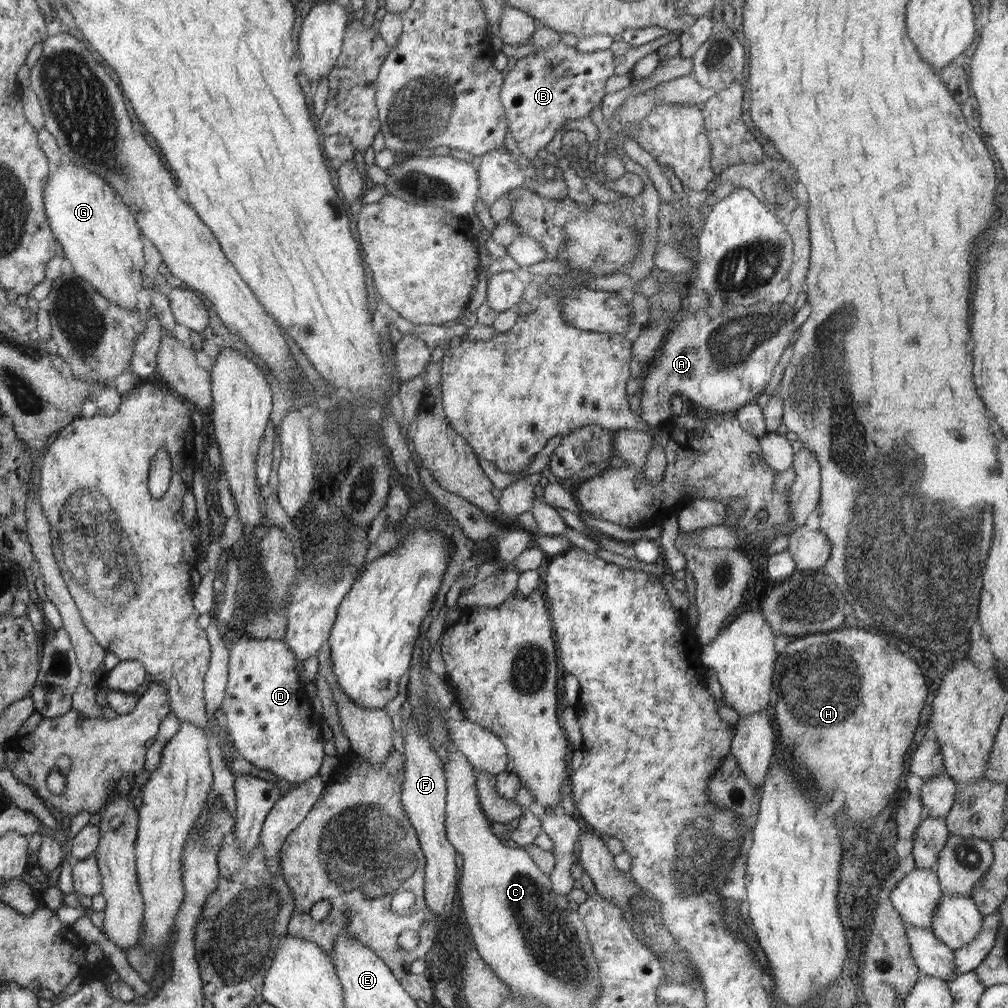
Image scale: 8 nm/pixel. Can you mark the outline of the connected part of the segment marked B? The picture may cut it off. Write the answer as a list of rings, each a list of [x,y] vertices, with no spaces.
[[[560,42],[554,46],[551,46],[550,48],[536,49],[536,51],[538,51],[536,55],[533,55],[532,52],[528,56],[520,58],[512,70],[507,69],[506,67],[506,70],[503,72],[503,74],[506,74],[506,77],[503,77],[503,83],[500,91],[500,104],[502,104],[502,108],[505,110],[507,125],[509,126],[510,130],[512,130],[512,136],[515,138],[518,148],[520,148],[520,150],[526,154],[530,160],[537,156],[536,154],[538,154],[538,150],[540,150],[540,148],[546,147],[552,138],[556,136],[557,130],[562,129],[565,132],[568,131],[564,127],[566,126],[567,120],[580,120],[580,118],[587,117],[589,116],[590,112],[592,112],[592,109],[602,104],[602,100],[605,95],[604,86],[606,84],[606,80],[615,74],[615,64],[613,60],[614,56],[610,49],[598,52],[578,52],[575,47],[570,47],[563,42]]]

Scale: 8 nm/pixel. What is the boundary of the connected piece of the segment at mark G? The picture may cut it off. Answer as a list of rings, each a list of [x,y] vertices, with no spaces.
[[[65,158],[65,160],[61,161],[59,167],[52,170],[49,174],[49,179],[45,186],[45,211],[48,213],[49,224],[52,226],[53,234],[56,235],[57,239],[62,243],[65,258],[68,258],[74,267],[74,273],[81,276],[88,284],[92,284],[106,300],[114,302],[114,305],[121,306],[122,309],[134,311],[136,306],[139,306],[136,294],[138,294],[140,290],[143,290],[142,278],[144,278],[144,276],[142,276],[142,268],[144,268],[144,264],[146,264],[146,262],[144,262],[144,252],[142,252],[143,237],[140,225],[136,224],[137,219],[133,214],[130,214],[129,205],[122,202],[120,195],[121,193],[119,193],[116,188],[112,188],[108,181],[104,180],[101,176],[98,176],[97,173],[90,172],[89,169],[82,168],[81,165]]]

